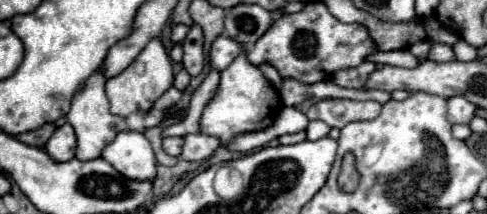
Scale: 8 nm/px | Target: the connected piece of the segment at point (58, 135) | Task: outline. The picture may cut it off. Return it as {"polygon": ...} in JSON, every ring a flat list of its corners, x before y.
{"polygon":[[69,123,57,127,57,131,45,143,45,151,57,163,71,161,75,157,75,147,77,147,77,139,75,139,75,131]]}

